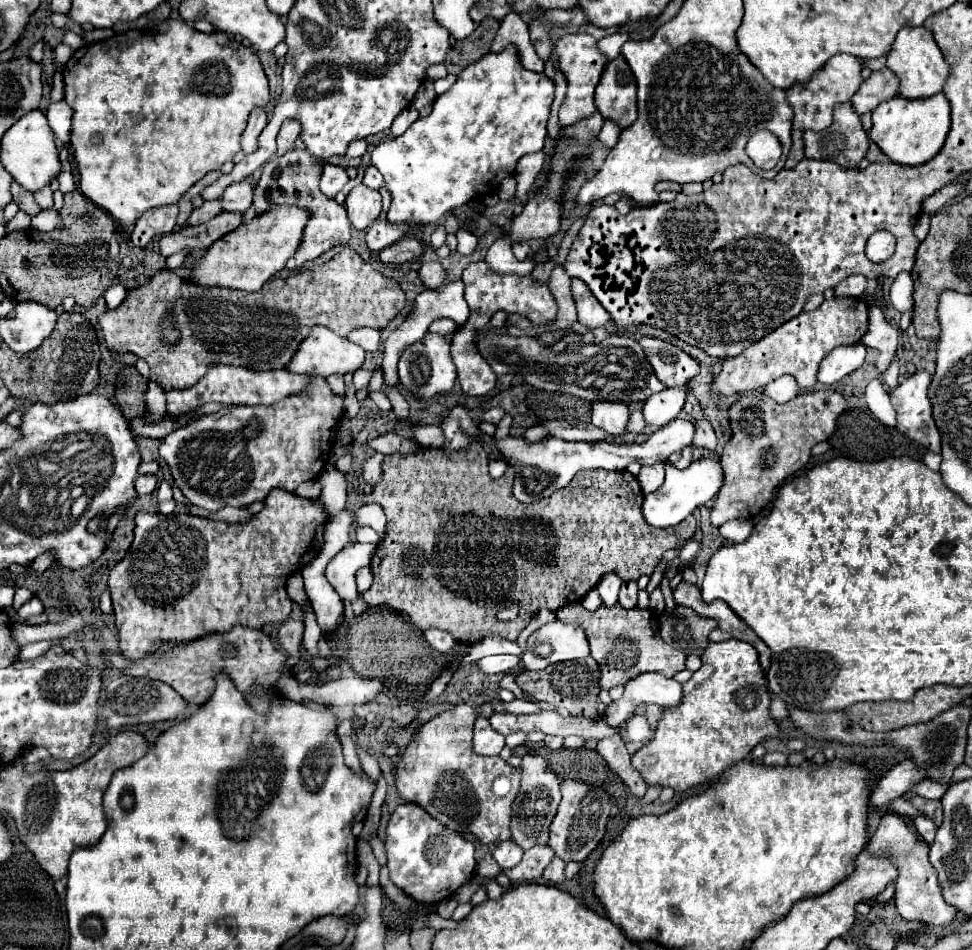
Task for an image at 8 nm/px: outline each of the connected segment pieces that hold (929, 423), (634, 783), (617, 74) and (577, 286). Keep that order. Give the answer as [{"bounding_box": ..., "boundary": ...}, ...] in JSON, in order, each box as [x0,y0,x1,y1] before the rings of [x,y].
[{"bounding_box":[891,371,941,453],"boundary":[[[917,371],[891,391],[891,405],[897,411],[897,429],[933,453],[941,449],[939,429],[927,397],[931,375]]]},{"bounding_box":[597,735,647,797],"boundary":[[[613,735],[607,739],[601,739],[597,743],[597,753],[607,761],[607,765],[625,781],[625,785],[631,789],[635,797],[643,797],[647,791],[647,783],[643,781],[641,773],[633,769],[631,755],[625,749],[625,743],[621,735]]]},{"bounding_box":[595,55,637,129],"boundary":[[[621,55],[607,61],[595,91],[595,105],[605,119],[613,119],[621,129],[637,119],[637,81]]]},{"bounding_box":[571,279,611,329],"boundary":[[[571,279],[571,291],[573,291],[573,299],[577,305],[577,315],[579,315],[581,325],[589,329],[597,329],[597,327],[603,327],[611,319],[609,313],[603,309],[603,305],[587,289],[585,281]]]}]

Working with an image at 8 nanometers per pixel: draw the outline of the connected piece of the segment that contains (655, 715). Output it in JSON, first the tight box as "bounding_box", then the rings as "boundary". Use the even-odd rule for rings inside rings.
{"bounding_box":[635,705,663,729],"boundary":[[[641,705],[635,709],[635,713],[641,713],[647,717],[651,729],[657,727],[657,721],[661,719],[661,711],[663,711],[663,707],[659,707],[659,705]]]}

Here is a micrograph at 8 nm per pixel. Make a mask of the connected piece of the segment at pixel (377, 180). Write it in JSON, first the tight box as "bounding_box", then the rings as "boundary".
{"bounding_box":[363,165,383,189],"boundary":[[[373,165],[367,167],[365,175],[363,175],[363,183],[371,189],[381,189],[383,187],[383,175],[379,173],[379,169],[375,169]]]}

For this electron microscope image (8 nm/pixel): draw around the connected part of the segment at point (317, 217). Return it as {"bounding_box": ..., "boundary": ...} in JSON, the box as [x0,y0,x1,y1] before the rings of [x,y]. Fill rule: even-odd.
{"bounding_box":[253,149,351,269],"boundary":[[[293,149],[281,157],[273,157],[271,161],[267,161],[261,179],[255,187],[253,203],[257,213],[265,213],[273,205],[301,205],[313,213],[313,217],[309,219],[303,231],[303,241],[299,245],[299,251],[287,261],[287,269],[301,269],[303,263],[319,257],[321,253],[329,251],[335,245],[345,245],[349,241],[351,223],[347,219],[345,207],[333,199],[327,199],[321,193],[319,177],[321,177],[321,167],[315,165],[315,157],[309,155],[305,149]]]}

